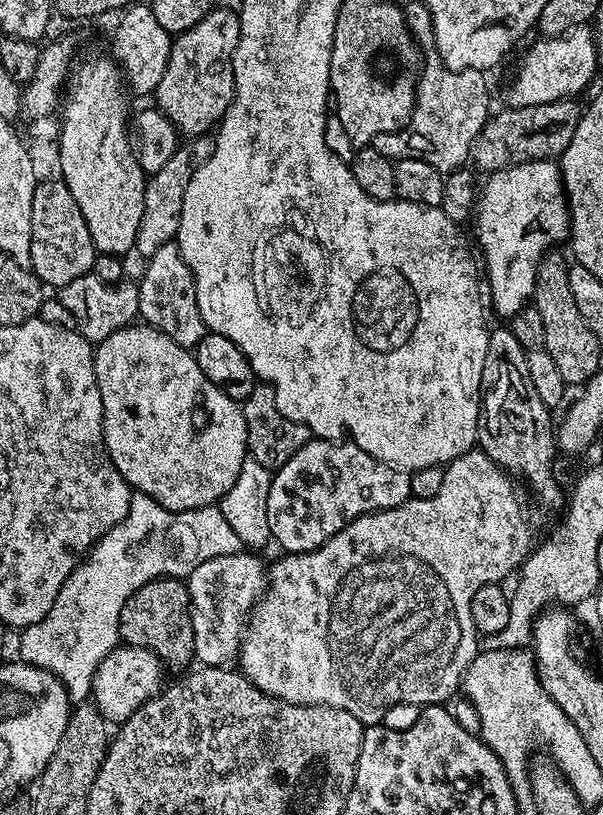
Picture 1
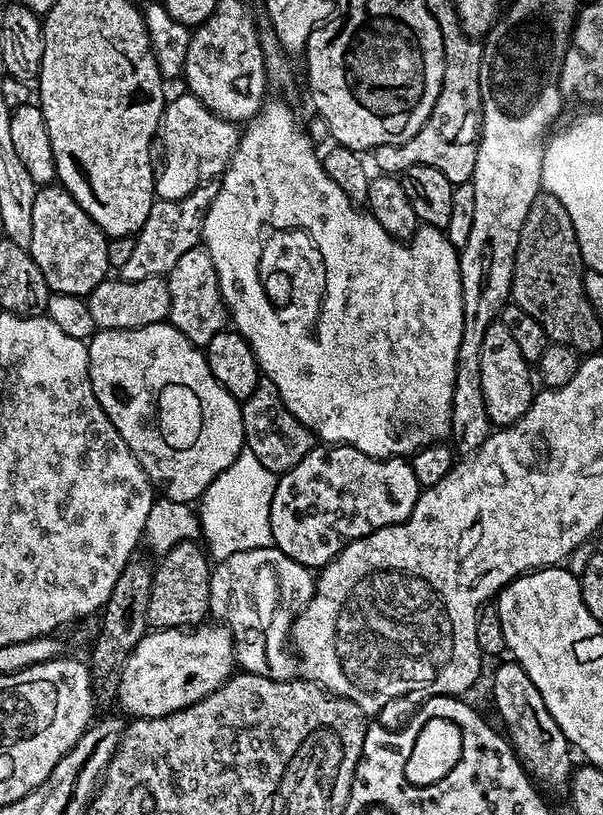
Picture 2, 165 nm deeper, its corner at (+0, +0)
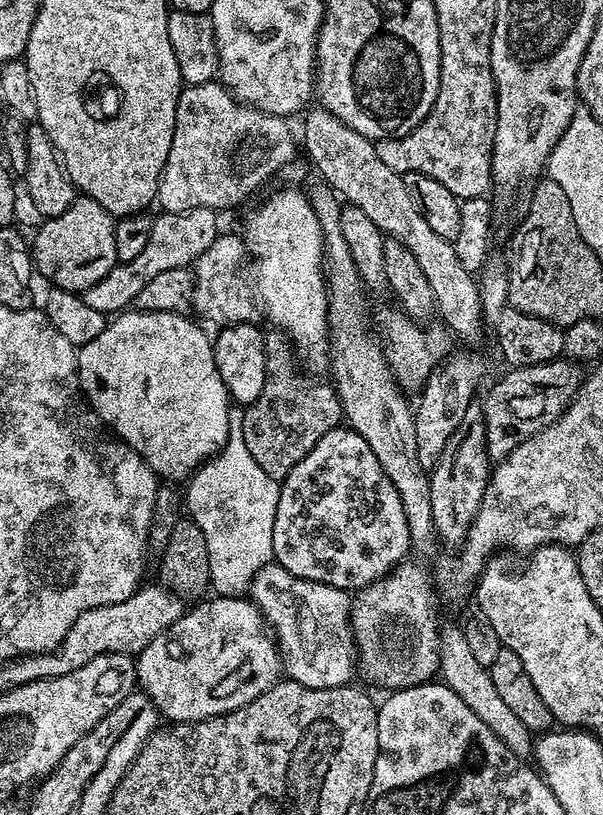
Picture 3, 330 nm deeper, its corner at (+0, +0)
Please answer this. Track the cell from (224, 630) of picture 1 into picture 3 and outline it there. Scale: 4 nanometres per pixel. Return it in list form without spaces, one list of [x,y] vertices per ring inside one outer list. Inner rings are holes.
[[[278,563],[266,565],[252,580],[250,599],[260,610],[265,625],[270,629],[279,650],[283,671],[287,679],[296,680],[302,686],[311,688],[343,688],[353,683],[352,675],[358,672],[356,637],[352,635],[353,597],[343,588],[329,584],[315,584],[303,580]]]

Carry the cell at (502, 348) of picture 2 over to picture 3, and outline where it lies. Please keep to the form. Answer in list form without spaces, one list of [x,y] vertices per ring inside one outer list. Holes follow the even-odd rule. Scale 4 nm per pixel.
[[[323,110],[309,111],[303,117],[304,120],[304,144],[302,140],[302,148],[308,151],[310,159],[316,163],[319,179],[322,179],[339,194],[349,205],[360,207],[383,232],[385,237],[402,242],[410,250],[410,254],[414,254],[414,258],[418,258],[418,266],[422,266],[422,274],[426,274],[426,282],[430,282],[430,290],[434,294],[434,308],[446,325],[449,333],[453,337],[461,336],[464,340],[476,340],[480,336],[480,331],[484,328],[486,317],[482,310],[480,302],[480,287],[477,277],[470,271],[462,267],[462,261],[458,259],[456,246],[453,241],[446,238],[438,238],[438,234],[434,234],[434,230],[430,230],[426,218],[420,213],[420,207],[414,202],[414,198],[410,194],[410,190],[406,190],[406,182],[401,173],[390,170],[390,166],[386,166],[386,162],[382,162],[382,158],[378,158],[376,153],[376,145],[371,140],[367,140],[362,134],[358,134],[358,130],[354,130],[350,126],[346,126],[346,122],[342,122],[338,118],[334,118],[328,112]]]

